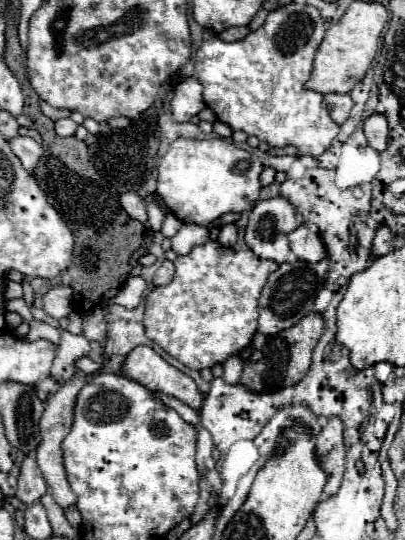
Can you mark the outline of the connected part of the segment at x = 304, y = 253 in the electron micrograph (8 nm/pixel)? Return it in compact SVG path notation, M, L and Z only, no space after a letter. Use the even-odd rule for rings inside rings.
M301 224L295 232L289 234L291 250L299 260L305 262L321 262L327 258L327 248L323 242L323 236L319 232L313 232L307 228L307 224Z

